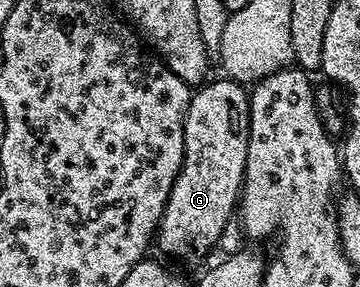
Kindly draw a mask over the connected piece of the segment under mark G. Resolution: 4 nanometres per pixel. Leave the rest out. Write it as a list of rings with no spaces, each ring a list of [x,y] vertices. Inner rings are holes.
[[[220,80],[202,84],[189,99],[183,163],[155,234],[155,249],[157,245],[169,257],[203,256],[224,235],[239,205],[249,142],[249,93],[242,82]]]

